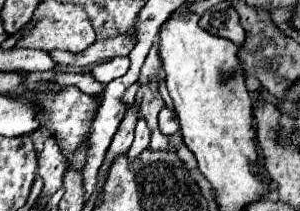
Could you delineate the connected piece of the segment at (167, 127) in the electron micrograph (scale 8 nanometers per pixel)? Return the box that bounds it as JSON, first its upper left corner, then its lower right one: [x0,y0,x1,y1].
[158,107,178,135]

